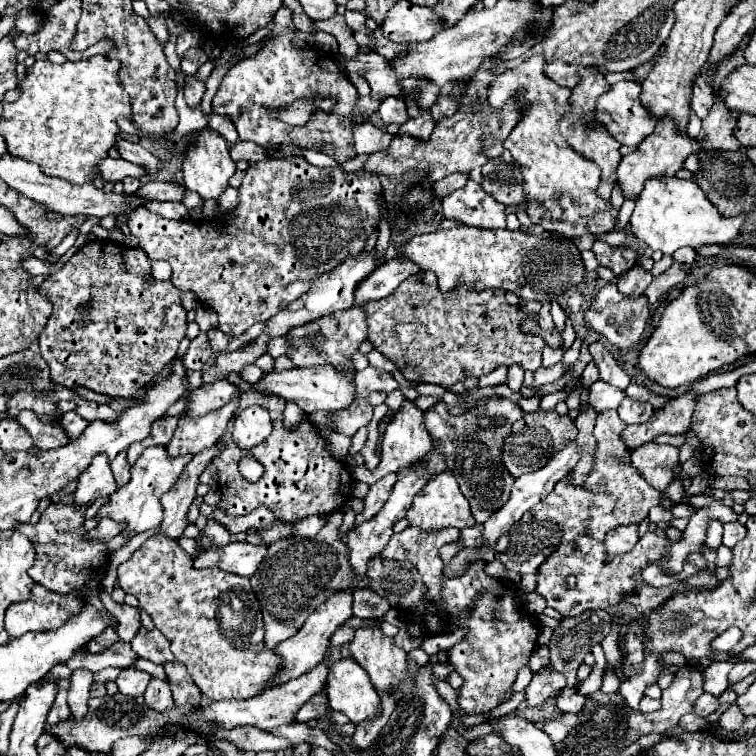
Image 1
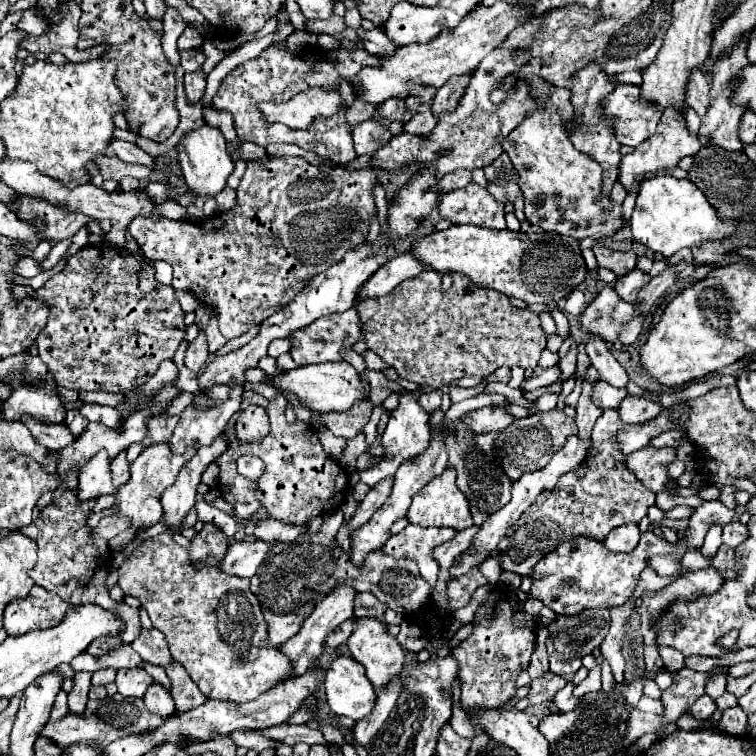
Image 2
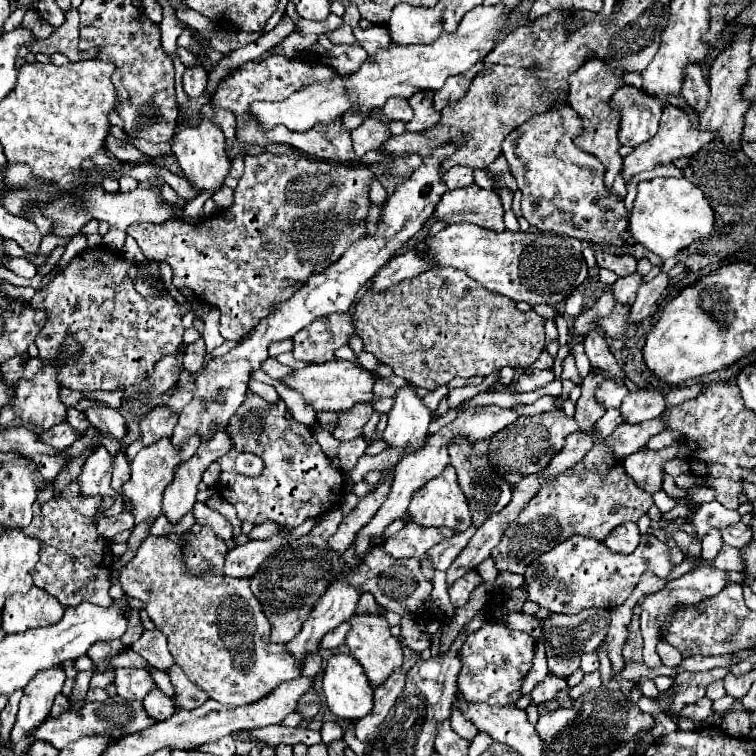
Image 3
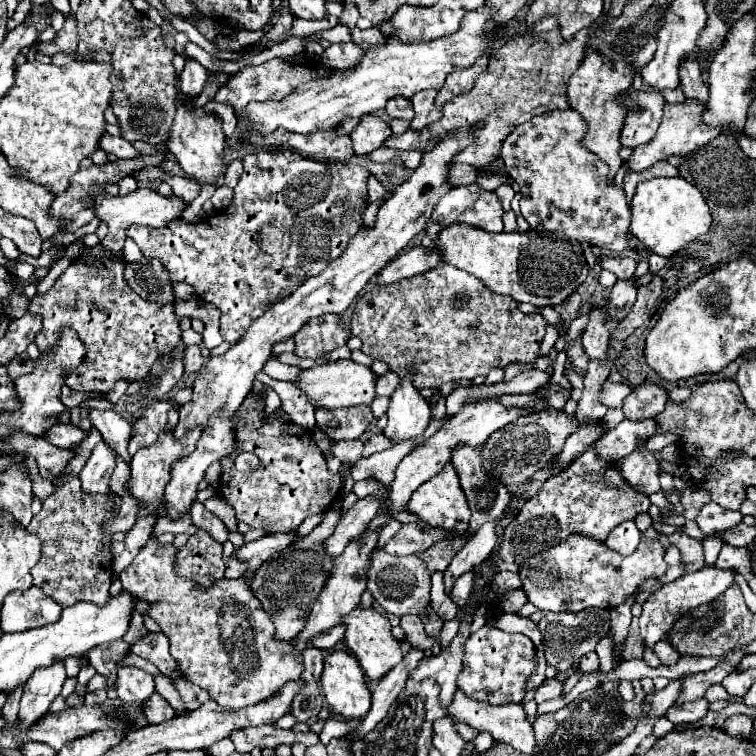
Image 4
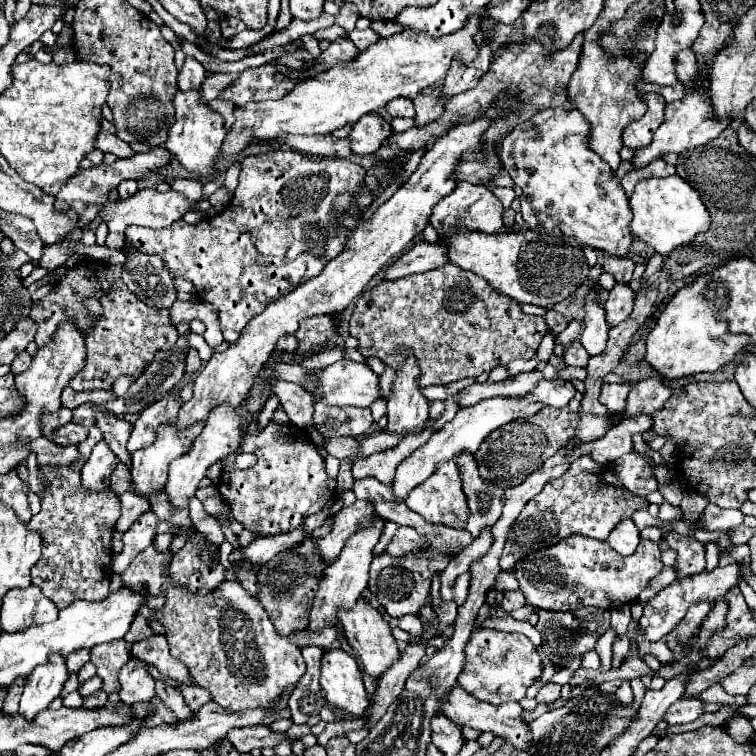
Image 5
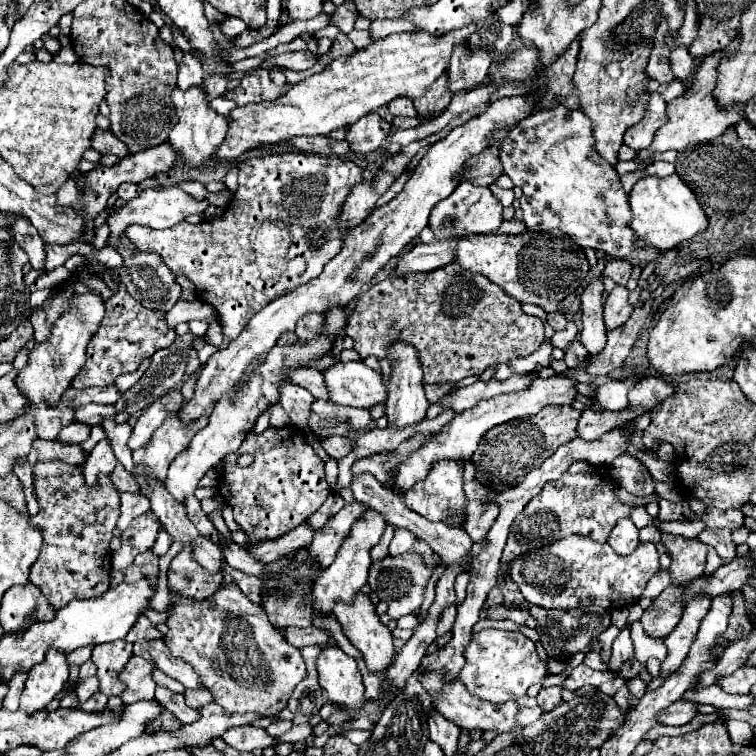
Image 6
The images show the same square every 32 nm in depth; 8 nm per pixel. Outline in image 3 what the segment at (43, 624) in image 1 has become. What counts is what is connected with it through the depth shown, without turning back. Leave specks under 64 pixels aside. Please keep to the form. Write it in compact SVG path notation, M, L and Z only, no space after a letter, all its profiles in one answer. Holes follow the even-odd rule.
M32 586L26 594L12 594L2 608L2 630L18 634L28 628L56 624L64 614L64 606L48 596L42 588Z

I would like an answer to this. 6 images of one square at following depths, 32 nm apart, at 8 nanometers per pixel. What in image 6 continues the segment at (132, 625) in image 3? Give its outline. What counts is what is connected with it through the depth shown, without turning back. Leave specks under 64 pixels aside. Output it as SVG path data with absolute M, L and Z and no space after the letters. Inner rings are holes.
M142 616L140 624L136 624L136 628L132 628L132 632L128 632L128 636L126 636L128 642L136 642L136 640L158 640L158 638L164 638L164 634L160 630L156 630L154 624L146 616Z

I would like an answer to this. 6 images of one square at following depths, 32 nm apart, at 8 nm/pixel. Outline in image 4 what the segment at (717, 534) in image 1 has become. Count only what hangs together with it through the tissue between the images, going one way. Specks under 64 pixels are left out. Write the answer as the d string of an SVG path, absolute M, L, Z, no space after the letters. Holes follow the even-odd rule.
M710 536L706 538L704 542L704 558L706 558L706 566L714 566L716 564L716 558L718 558L718 552L722 548L722 542L718 536Z

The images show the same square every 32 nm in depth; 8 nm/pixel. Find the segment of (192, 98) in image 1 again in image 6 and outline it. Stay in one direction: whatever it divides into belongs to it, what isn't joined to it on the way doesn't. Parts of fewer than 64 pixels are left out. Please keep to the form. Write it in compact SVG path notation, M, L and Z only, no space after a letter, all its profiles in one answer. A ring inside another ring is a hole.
M184 52L184 58L180 60L180 66L178 66L178 86L182 90L188 90L190 86L196 86L202 82L204 82L204 72L200 68L200 60L192 52Z

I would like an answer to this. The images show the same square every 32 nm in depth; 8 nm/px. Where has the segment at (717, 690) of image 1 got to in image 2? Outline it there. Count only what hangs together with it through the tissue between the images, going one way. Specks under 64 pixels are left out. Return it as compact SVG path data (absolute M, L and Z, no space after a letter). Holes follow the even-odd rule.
M715 666L711 671L711 680L705 687L705 693L710 698L720 698L726 691L726 678L728 676L728 666Z

